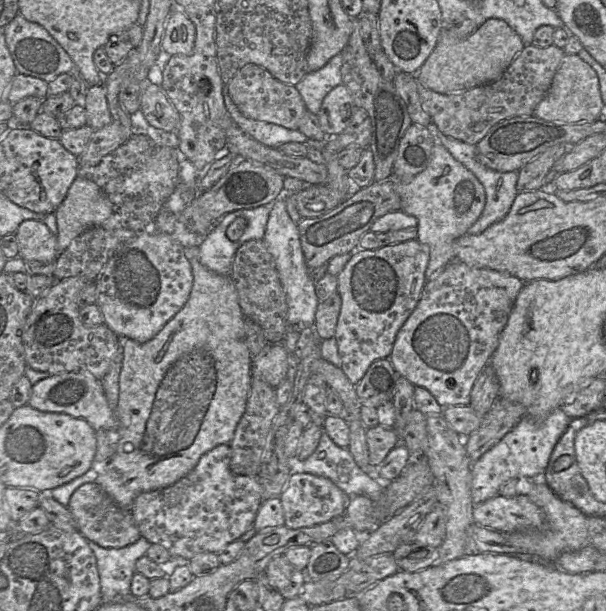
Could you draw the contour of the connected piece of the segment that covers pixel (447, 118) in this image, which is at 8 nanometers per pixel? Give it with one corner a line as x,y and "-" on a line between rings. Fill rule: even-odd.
529,44
515,57
502,76
491,83
450,94
435,92
419,83
422,107
439,133
468,144
477,144
494,125
504,119
535,115
535,109
547,94
564,55
564,49
554,44
546,48

